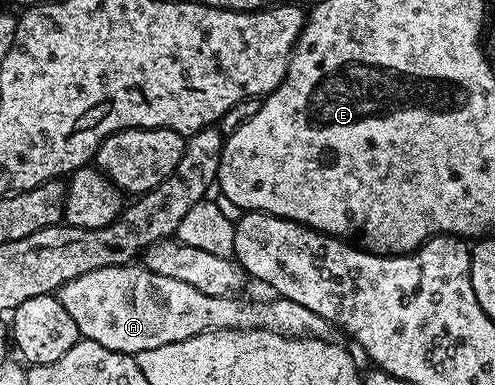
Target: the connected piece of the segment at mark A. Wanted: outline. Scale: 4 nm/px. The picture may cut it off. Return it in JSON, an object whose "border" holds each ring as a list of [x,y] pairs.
{"border":[[[139,262],[89,270],[89,274],[81,274],[68,284],[60,285],[57,298],[61,306],[69,310],[69,318],[77,322],[82,339],[101,342],[105,350],[117,350],[127,356],[157,350],[157,346],[169,346],[173,342],[185,342],[185,338],[219,329],[269,330],[282,336],[314,336],[317,340],[326,340],[333,332],[331,324],[321,318],[321,314],[313,314],[313,310],[292,300],[251,301],[238,300],[240,297],[235,294],[201,294],[194,286],[150,272]]]}

